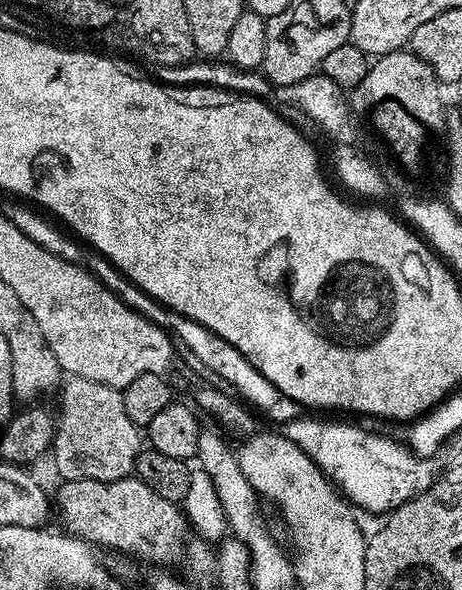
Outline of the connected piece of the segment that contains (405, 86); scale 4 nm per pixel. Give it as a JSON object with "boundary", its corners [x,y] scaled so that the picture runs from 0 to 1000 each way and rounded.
{"boundary":[[[874,81],[823,92],[797,110],[790,136],[781,136],[781,142],[773,142],[773,149],[758,154],[755,178],[771,195],[786,197],[820,171],[855,169],[920,215],[957,215],[963,192],[959,193],[959,159],[950,151],[955,141],[937,115],[929,115],[929,108],[890,90],[887,83]]]}

